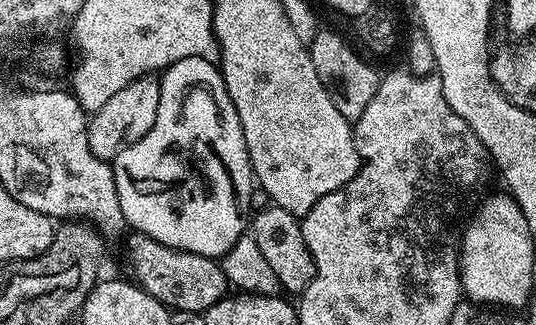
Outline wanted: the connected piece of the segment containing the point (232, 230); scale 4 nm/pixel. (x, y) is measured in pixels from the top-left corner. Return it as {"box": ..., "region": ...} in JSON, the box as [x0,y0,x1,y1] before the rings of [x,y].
{"box":[113,57,253,259],"region":[[[196,57],[181,59],[177,63],[170,65],[169,68],[162,70],[159,79],[159,102],[155,105],[155,118],[152,119],[147,134],[144,137],[137,138],[132,145],[130,143],[124,144],[119,153],[113,158],[117,199],[121,199],[123,217],[134,232],[149,235],[153,239],[157,239],[157,243],[165,243],[174,249],[189,251],[197,255],[205,255],[216,259],[222,258],[224,253],[231,250],[233,243],[237,243],[237,239],[241,239],[248,232],[249,218],[253,213],[251,203],[251,194],[253,192],[251,160],[249,159],[249,151],[245,147],[245,135],[241,131],[241,119],[237,115],[237,107],[233,107],[233,99],[229,99],[229,91],[223,82],[222,72],[214,61],[206,61]]]}

